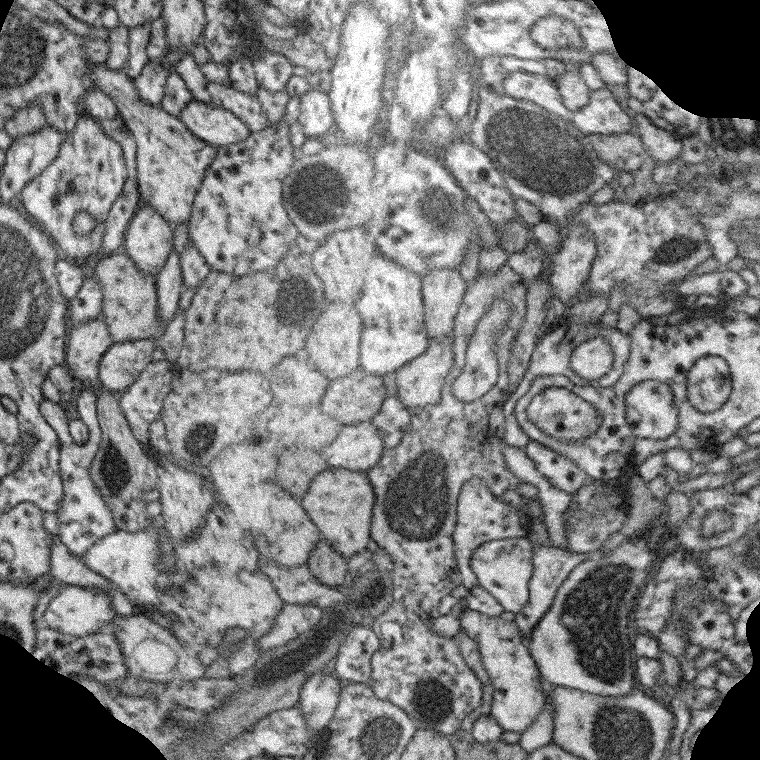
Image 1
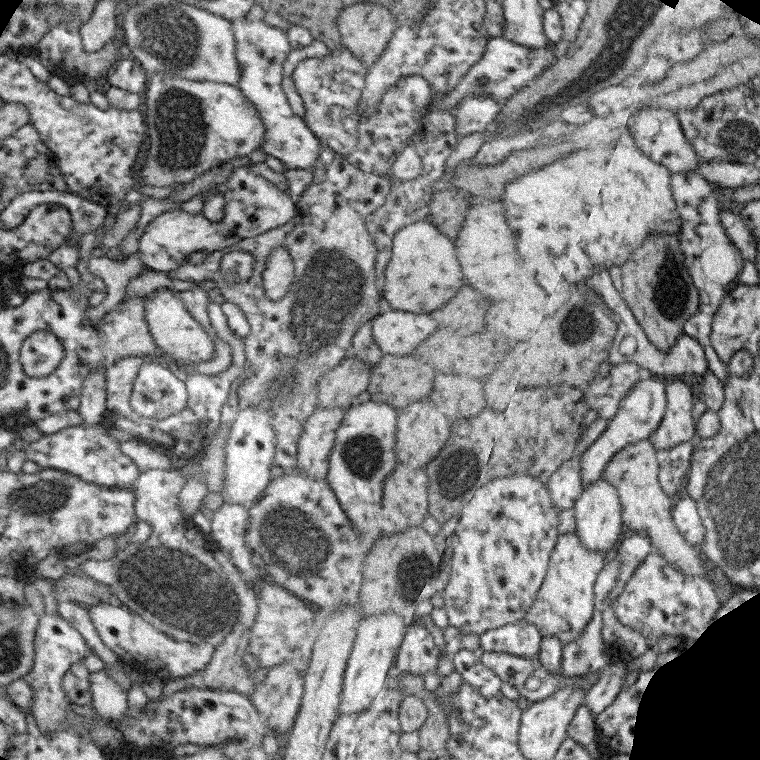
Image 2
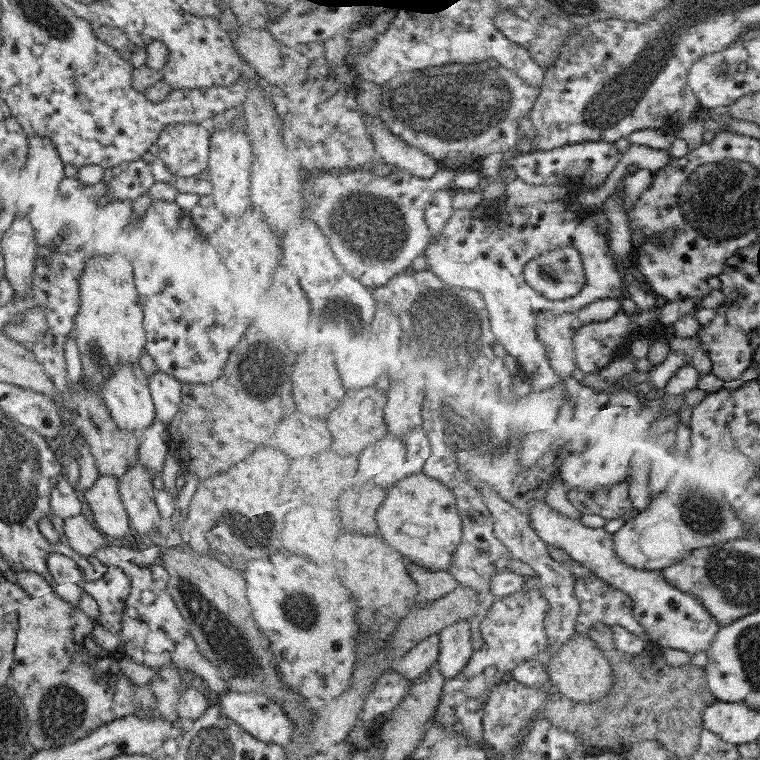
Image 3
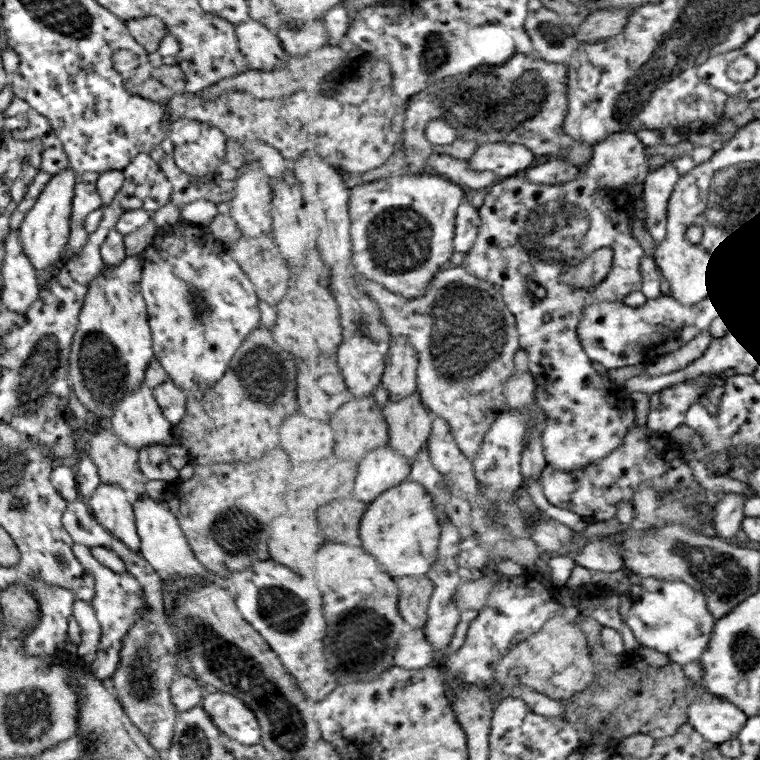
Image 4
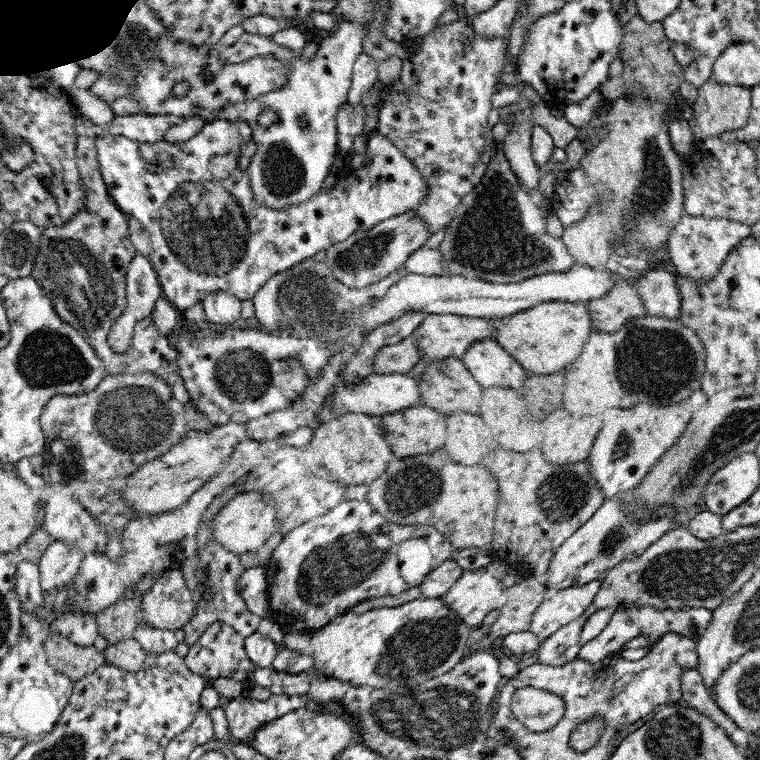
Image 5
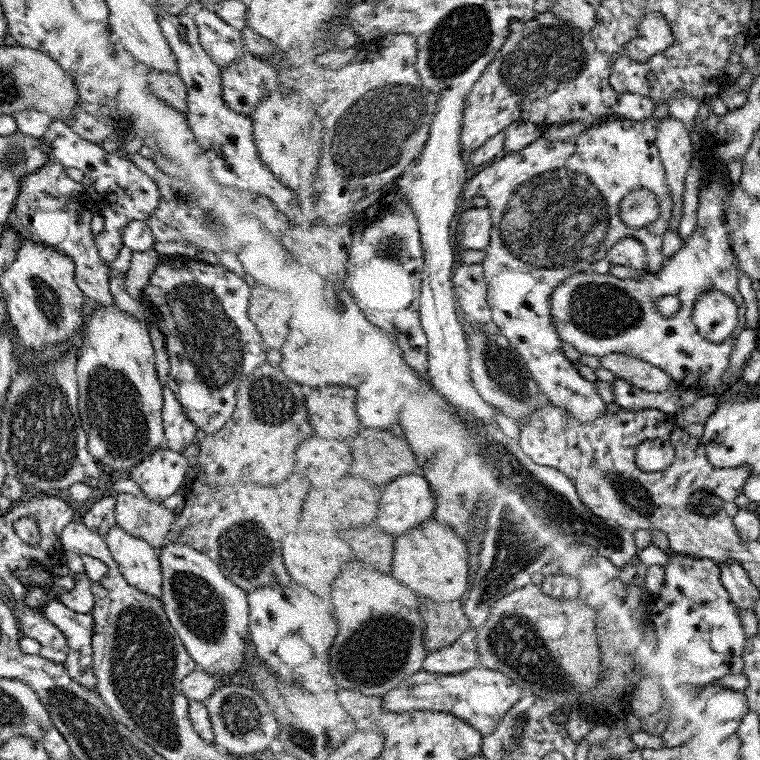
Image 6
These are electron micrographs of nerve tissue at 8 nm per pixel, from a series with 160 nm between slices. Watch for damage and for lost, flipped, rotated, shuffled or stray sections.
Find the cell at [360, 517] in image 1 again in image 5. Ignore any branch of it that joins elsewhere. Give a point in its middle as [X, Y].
[543, 337]

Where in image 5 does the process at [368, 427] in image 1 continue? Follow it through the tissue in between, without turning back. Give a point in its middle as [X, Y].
[486, 360]

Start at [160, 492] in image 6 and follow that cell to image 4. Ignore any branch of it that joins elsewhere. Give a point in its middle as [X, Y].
[137, 420]

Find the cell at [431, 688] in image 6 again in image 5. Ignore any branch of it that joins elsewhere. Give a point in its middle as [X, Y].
[698, 245]

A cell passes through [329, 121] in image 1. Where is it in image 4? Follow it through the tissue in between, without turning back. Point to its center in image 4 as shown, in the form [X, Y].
[198, 148]

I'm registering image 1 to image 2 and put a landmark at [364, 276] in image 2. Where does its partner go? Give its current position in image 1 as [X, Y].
[393, 510]

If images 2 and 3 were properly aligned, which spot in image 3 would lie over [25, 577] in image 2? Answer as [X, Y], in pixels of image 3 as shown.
[570, 43]

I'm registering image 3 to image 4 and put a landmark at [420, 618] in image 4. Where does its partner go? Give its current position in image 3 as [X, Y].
[438, 618]

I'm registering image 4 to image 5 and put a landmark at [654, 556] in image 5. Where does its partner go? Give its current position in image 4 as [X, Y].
[164, 631]

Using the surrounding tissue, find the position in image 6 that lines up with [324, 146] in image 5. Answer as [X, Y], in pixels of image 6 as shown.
[622, 360]

